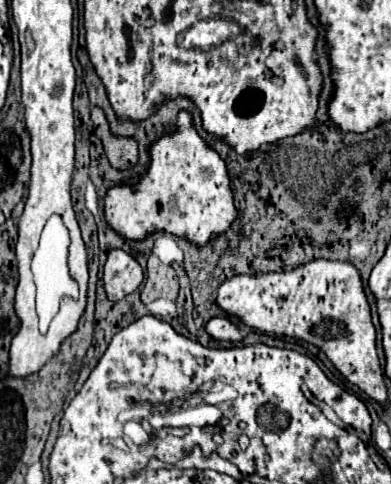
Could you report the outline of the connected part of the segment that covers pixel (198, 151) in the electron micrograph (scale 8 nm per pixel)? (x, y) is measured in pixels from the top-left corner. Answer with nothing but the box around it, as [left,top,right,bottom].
[104,111,238,247]

